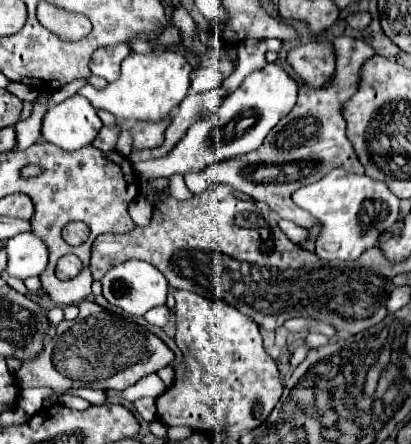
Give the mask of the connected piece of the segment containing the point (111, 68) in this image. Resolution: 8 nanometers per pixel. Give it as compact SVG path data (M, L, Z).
M117 43L111 47L99 47L89 61L89 69L93 75L103 77L105 81L113 81L119 75L119 65L121 61L129 55L129 45L127 43Z

